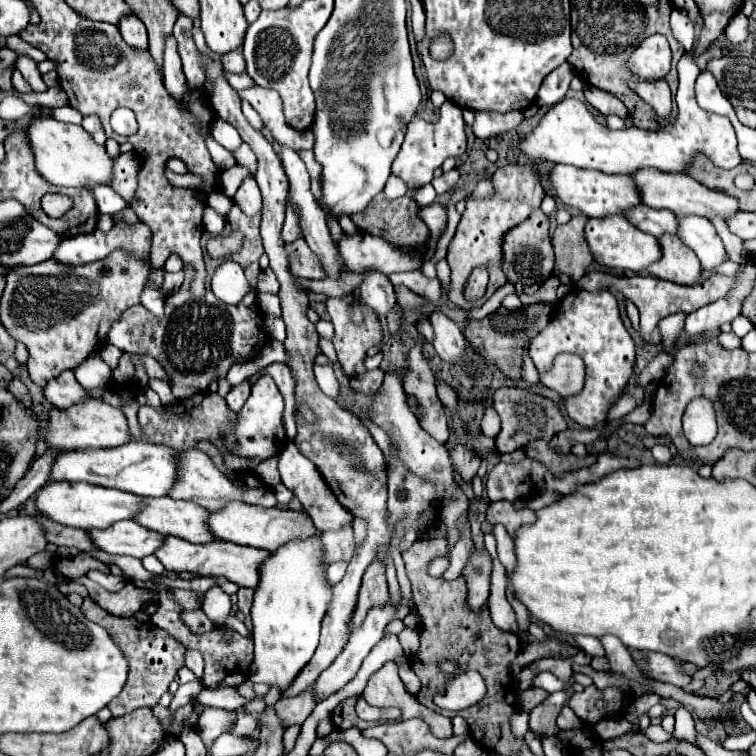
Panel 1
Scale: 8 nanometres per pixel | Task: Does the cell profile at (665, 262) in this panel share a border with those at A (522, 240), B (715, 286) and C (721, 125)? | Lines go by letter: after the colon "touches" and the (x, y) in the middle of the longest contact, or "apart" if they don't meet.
A: apart
B: touches (675, 282)
C: apart

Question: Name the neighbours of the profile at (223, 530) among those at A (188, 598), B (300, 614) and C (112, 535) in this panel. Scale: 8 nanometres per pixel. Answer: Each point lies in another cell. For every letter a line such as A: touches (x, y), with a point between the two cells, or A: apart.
A: apart
B: touches (293, 540)
C: apart

